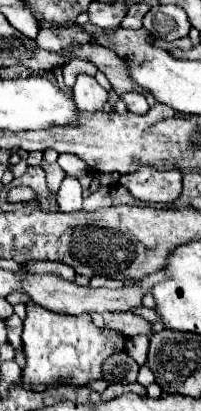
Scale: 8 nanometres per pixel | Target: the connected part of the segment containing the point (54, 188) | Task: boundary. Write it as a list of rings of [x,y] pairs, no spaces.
[[[43,161],[41,167],[47,173],[47,187],[51,189],[51,193],[57,193],[59,191],[59,185],[61,185],[61,181],[65,177],[63,169],[57,163],[47,163],[47,161]]]

